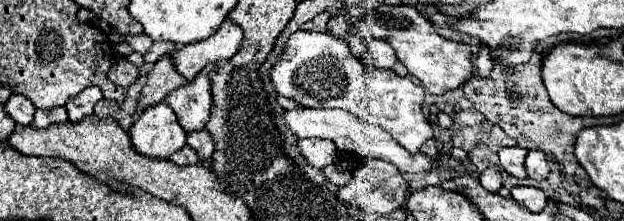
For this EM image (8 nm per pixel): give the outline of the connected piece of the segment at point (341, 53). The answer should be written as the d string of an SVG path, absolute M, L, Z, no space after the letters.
M297 31L289 37L281 61L271 69L271 79L279 95L297 101L303 107L345 109L361 121L379 125L391 133L407 151L417 153L433 137L433 127L423 115L425 89L409 77L399 77L393 69L371 69L357 59L349 45L331 33Z

